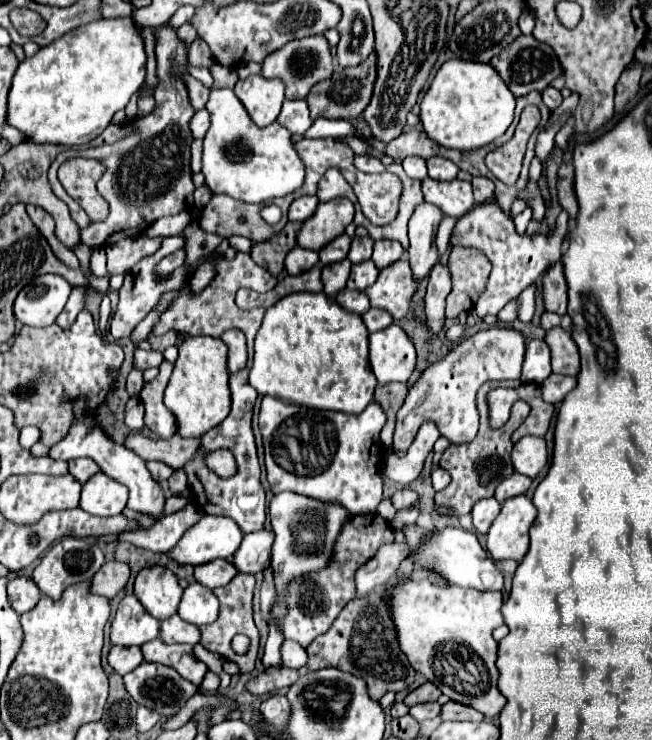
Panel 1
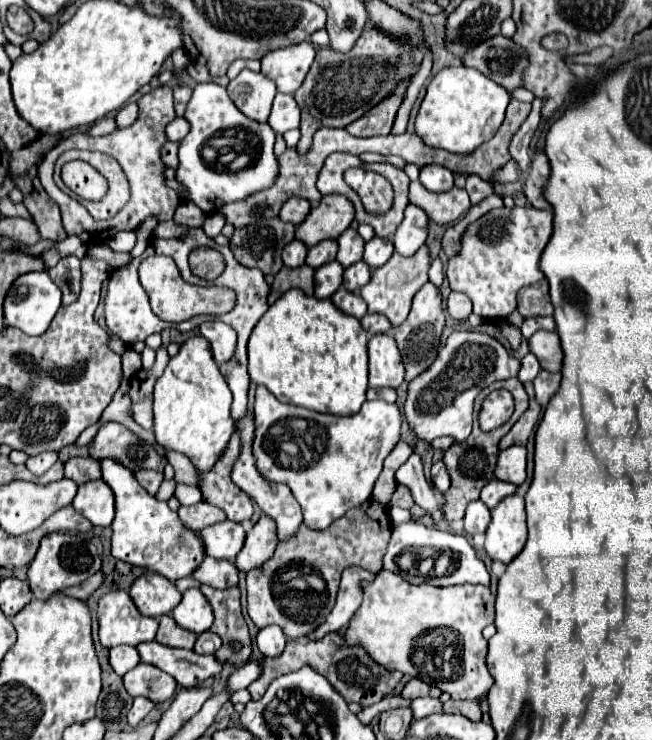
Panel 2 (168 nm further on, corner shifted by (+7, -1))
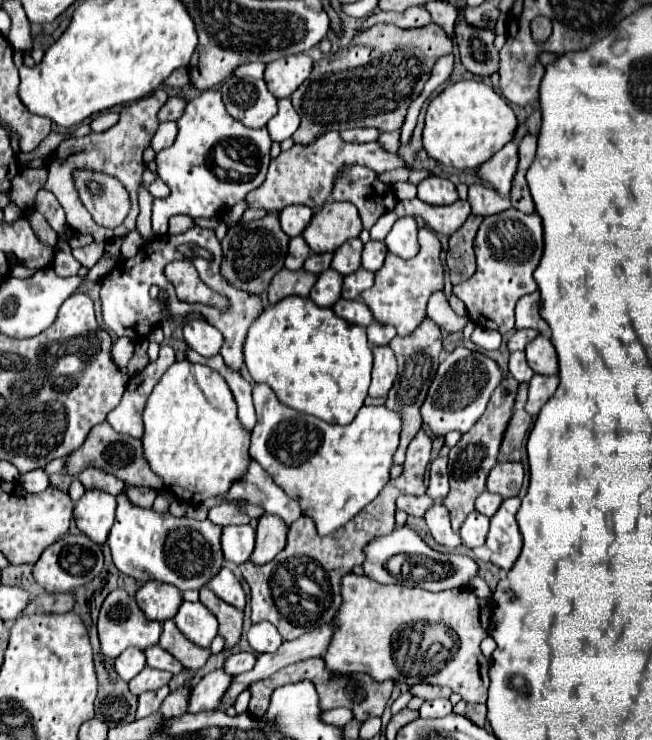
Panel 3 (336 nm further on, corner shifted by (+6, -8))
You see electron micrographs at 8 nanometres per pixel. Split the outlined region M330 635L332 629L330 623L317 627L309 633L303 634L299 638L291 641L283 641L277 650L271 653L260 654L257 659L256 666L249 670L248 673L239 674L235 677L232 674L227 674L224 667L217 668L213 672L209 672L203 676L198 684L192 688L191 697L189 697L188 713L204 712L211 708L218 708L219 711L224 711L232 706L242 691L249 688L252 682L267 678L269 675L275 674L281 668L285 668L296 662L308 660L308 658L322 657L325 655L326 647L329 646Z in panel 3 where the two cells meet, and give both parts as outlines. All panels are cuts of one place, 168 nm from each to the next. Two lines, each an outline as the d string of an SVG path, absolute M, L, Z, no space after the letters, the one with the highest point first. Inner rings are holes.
M327 623L295 640L283 641L281 646L277 650L271 651L271 653L260 654L255 667L248 673L234 677L232 686L227 690L223 702L218 707L219 711L225 712L227 708L232 706L238 698L237 696L249 688L252 682L267 678L281 668L296 662L325 655L326 647L329 646L330 635L332 635L332 629L330 623Z
M224 667L217 668L203 676L200 682L192 688L188 713L218 708L227 690L232 686L233 679L232 674L227 674Z

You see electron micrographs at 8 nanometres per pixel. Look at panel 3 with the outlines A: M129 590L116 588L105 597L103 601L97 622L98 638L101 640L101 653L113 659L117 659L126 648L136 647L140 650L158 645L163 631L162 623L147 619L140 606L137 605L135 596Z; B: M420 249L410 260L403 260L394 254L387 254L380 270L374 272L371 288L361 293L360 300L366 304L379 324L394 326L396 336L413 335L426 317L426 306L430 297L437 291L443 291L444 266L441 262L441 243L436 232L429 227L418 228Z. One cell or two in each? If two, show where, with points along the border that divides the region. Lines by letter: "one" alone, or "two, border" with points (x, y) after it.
A: one
B: one

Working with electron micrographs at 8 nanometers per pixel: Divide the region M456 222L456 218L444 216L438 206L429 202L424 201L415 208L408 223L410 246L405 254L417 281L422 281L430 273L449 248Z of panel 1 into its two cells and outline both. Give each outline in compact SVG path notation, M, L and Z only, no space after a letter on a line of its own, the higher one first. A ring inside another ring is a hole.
M422 202L415 208L408 223L408 240L410 246L405 251L417 281L422 281L426 274L438 263L439 255L436 248L436 234L439 223L444 218L443 211Z
M444 216L441 223L439 223L438 232L436 234L436 248L438 250L439 259L450 246L450 237L456 222L456 218Z

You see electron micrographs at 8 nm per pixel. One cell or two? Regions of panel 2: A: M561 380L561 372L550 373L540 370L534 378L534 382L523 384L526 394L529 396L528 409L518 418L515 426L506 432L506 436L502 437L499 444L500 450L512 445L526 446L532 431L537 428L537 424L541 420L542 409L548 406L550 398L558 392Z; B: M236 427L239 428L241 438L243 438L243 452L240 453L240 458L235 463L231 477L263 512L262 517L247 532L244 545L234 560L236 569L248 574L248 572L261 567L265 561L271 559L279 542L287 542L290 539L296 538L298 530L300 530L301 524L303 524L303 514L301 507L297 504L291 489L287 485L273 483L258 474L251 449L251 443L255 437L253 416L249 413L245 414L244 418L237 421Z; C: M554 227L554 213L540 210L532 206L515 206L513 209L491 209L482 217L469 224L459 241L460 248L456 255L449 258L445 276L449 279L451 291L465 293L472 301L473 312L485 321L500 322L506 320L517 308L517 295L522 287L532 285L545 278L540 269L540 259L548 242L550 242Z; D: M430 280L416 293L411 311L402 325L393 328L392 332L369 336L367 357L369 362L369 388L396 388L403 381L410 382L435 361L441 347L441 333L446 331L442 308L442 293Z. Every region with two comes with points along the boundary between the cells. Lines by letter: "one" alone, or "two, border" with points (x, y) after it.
A: two, border (533, 382), (535, 400), (542, 408)
B: two, border (263, 514), (266, 514), (274, 521), (276, 538), (279, 541)
C: one
D: two, border (392, 332), (392, 338), (401, 354), (405, 380)

